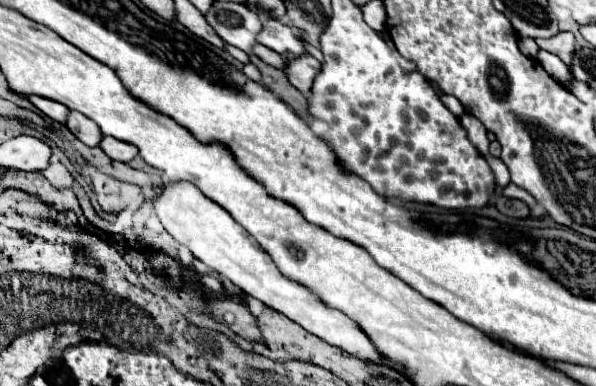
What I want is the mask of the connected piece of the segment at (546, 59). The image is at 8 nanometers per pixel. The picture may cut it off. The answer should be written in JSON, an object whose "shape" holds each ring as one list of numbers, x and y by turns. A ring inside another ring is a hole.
{"shape":[[540,50,536,60,546,68,546,72,556,80,556,82,562,82,562,86,572,86,572,72,570,68,556,56,556,54,550,54,546,50]]}

